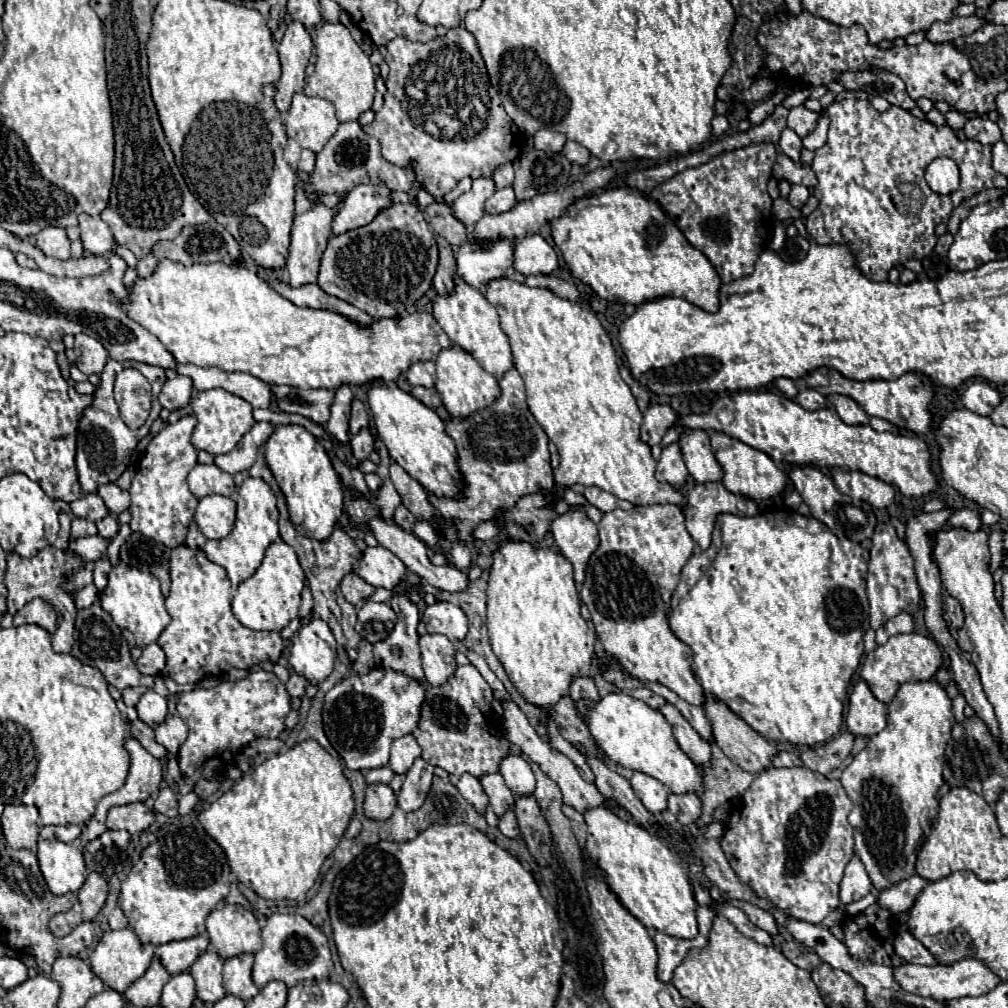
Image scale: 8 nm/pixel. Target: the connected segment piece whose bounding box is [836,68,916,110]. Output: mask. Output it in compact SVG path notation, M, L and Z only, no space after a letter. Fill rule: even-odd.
M868 68L868 70L858 70L858 72L840 72L838 74L838 84L842 84L842 88L846 88L848 92L864 92L866 96L884 96L892 106L900 106L900 108L916 108L916 102L908 96L904 82L882 70L882 68Z

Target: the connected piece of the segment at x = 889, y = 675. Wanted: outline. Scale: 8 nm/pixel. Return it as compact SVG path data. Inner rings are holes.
M914 632L898 634L898 636L892 636L884 646L878 646L874 652L866 654L864 664L862 664L862 678L868 682L870 690L874 692L874 696L880 702L890 704L890 700L894 700L894 696L902 684L932 680L936 676L936 672L940 670L942 662L944 662L942 648L932 638L914 634Z

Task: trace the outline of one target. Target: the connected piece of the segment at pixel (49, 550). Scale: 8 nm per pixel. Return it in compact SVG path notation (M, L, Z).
M46 546L42 550L38 550L34 556L30 558L22 558L16 552L8 552L6 554L6 576L4 576L4 584L8 588L8 612L14 614L18 612L24 604L32 602L34 598L42 598L44 602L48 602L56 616L58 616L58 628L52 636L52 648L54 652L70 652L72 648L72 632L74 632L74 618L76 618L76 606L74 606L74 592L68 592L62 588L64 582L70 582L82 568L84 568L84 560L70 552L70 550L58 550L56 546Z

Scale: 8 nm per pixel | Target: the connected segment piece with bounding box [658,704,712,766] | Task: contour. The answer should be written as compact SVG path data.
M664 704L662 708L658 708L662 712L662 716L672 724L672 730L674 730L674 736L680 744L680 748L698 764L698 766L704 766L706 762L710 762L712 758L712 748L708 742L704 742L696 730L688 724L688 720L672 706L672 704Z

